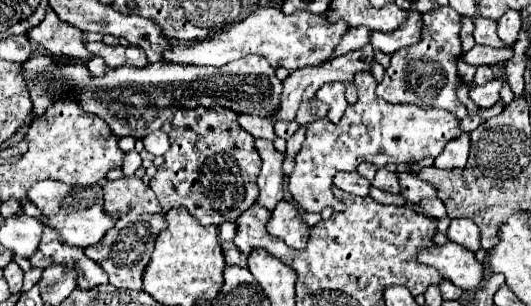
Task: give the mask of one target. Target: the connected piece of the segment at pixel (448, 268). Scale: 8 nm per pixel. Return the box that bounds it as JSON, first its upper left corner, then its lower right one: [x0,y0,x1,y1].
[417,242,483,290]

